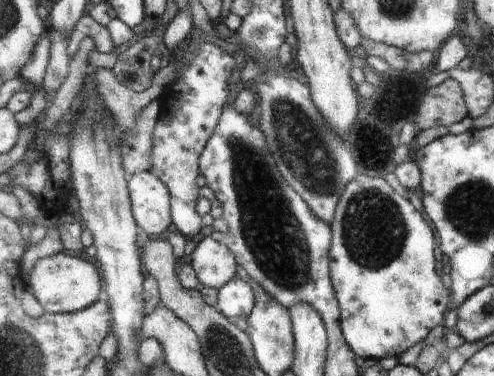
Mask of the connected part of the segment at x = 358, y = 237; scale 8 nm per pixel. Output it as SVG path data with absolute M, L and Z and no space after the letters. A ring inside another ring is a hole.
M358 174L347 183L335 209L331 226L331 282L342 312L342 330L355 357L374 352L374 359L397 358L408 348L420 344L432 328L444 323L448 310L446 286L434 272L434 234L409 200L396 194L382 178Z

